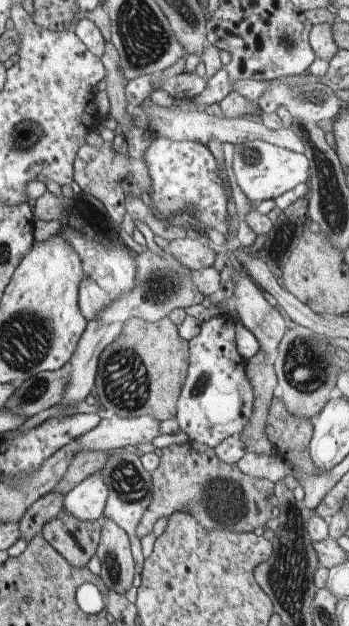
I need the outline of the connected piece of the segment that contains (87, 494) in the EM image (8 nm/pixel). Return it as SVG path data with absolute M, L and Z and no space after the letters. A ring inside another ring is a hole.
M101 471L84 479L63 497L63 510L75 519L100 521L107 501L107 488Z

